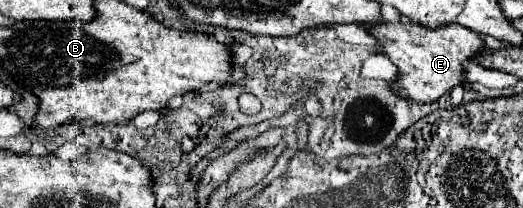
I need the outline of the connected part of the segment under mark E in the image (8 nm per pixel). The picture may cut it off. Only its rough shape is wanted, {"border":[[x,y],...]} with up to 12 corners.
{"border":[[380,21],[392,93],[434,103],[484,45],[458,23]]}

